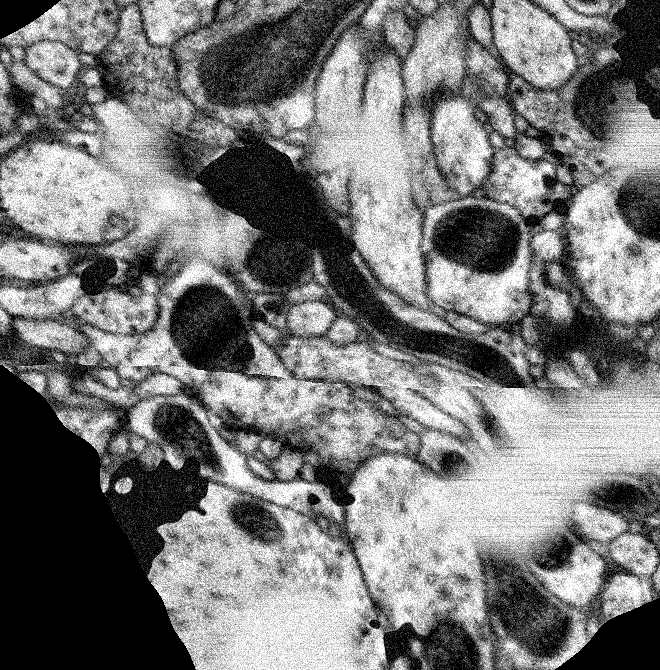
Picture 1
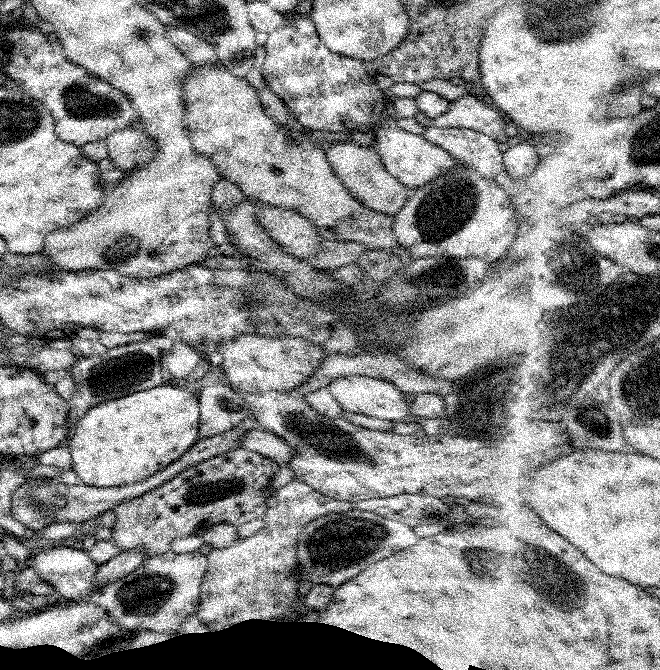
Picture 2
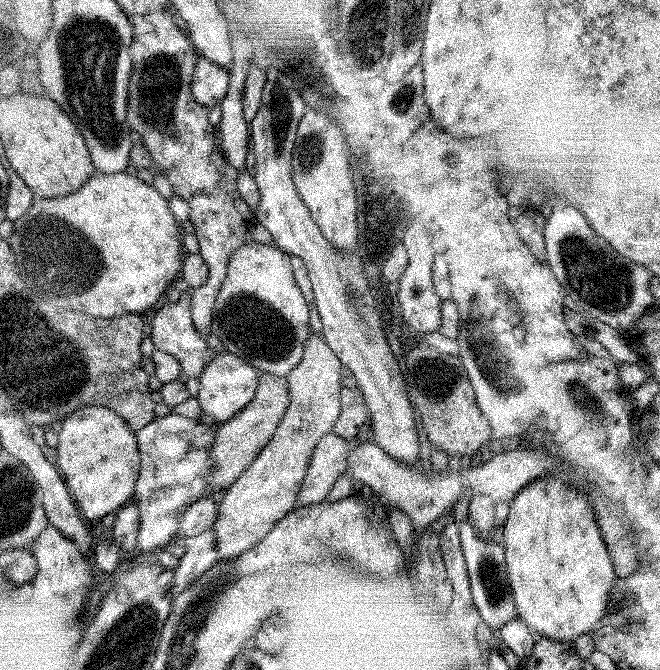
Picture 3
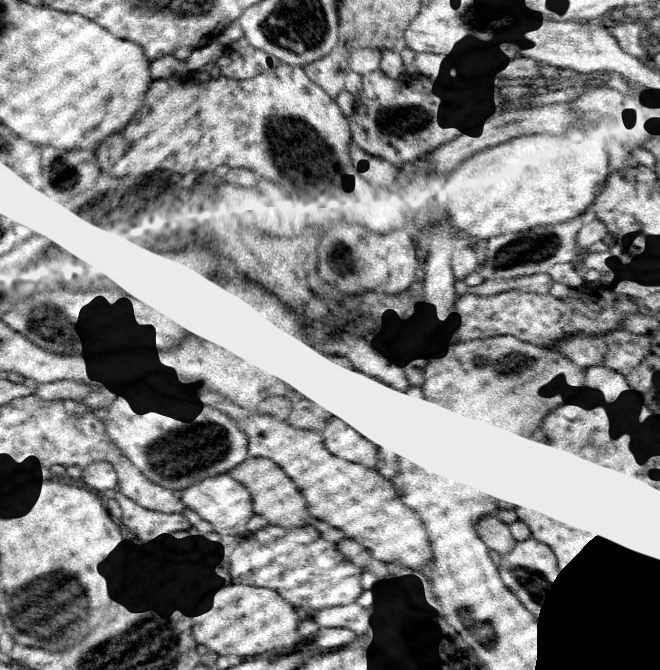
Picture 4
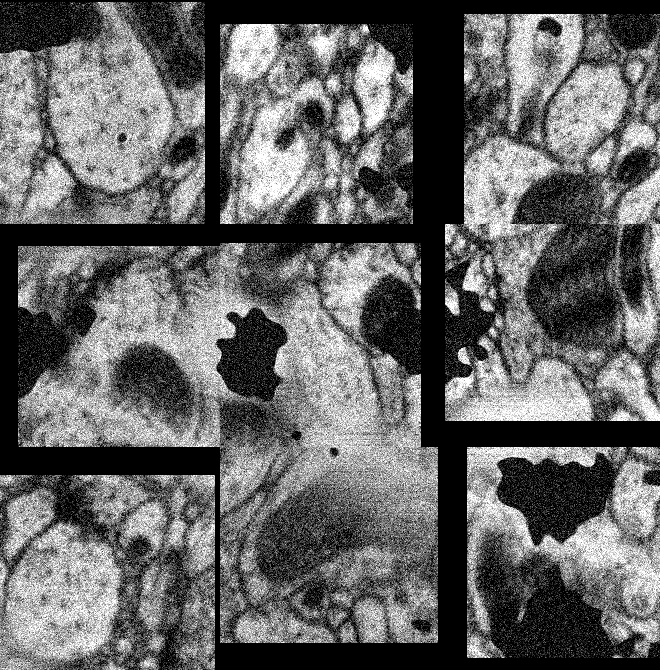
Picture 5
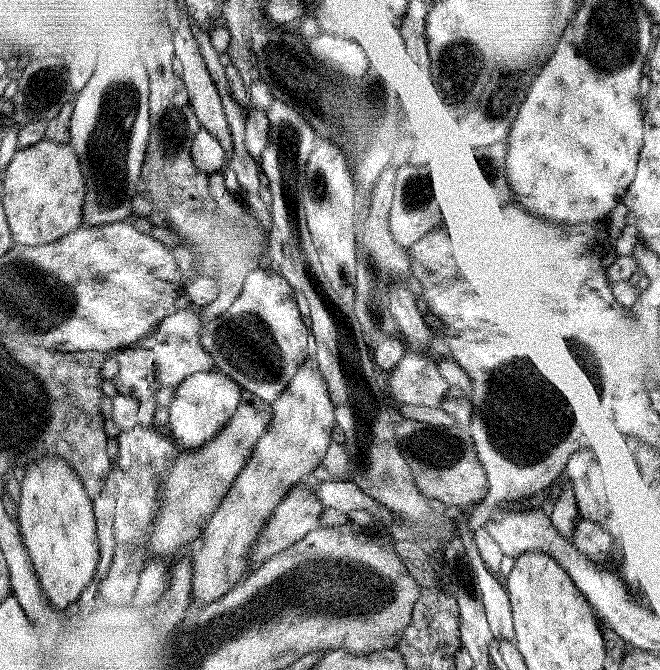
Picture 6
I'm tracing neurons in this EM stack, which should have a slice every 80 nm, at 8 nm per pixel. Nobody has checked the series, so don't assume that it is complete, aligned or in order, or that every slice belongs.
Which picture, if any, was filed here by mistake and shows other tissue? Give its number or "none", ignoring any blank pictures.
none

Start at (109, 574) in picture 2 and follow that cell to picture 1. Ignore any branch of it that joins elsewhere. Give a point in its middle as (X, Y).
(50, 334)

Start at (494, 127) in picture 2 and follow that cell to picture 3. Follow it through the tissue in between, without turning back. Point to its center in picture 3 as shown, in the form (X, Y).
(175, 334)

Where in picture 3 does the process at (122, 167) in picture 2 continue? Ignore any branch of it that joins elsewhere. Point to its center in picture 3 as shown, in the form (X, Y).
(272, 637)

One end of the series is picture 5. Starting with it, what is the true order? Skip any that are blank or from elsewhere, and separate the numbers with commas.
5, 1, 6, 3, 4, 2

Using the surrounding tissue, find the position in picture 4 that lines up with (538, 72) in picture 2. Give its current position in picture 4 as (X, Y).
(76, 554)

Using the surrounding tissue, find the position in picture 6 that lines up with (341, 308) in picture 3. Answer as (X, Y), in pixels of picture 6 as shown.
(337, 366)

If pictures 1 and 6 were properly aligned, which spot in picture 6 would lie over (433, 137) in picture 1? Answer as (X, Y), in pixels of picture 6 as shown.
(218, 441)

